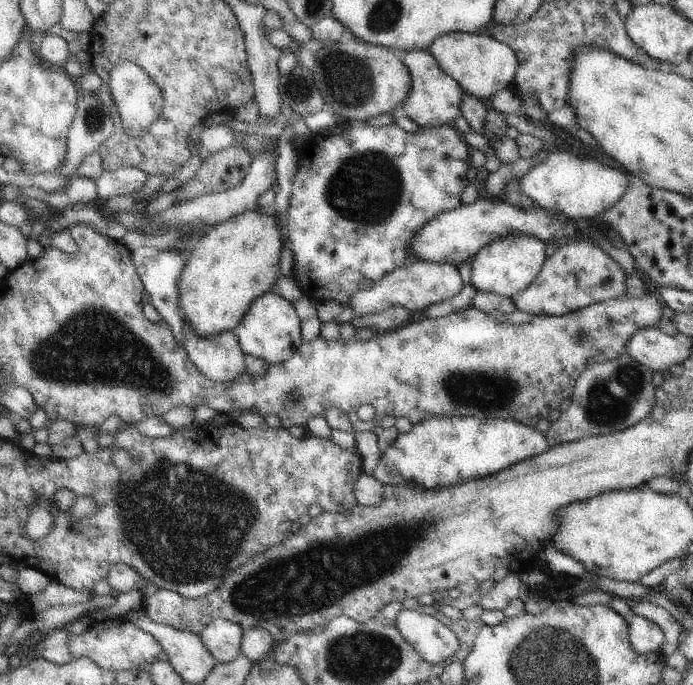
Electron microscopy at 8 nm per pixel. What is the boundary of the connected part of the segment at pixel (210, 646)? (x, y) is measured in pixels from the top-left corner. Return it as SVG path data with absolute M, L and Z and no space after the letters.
M217 618L212 619L200 636L204 646L210 651L215 661L228 664L235 661L241 653L243 628L235 622Z

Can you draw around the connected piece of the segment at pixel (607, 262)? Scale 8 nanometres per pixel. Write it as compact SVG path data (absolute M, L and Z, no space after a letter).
M571 241L569 245L556 249L552 257L542 265L532 284L511 299L519 311L561 317L602 301L628 297L626 277L618 263L599 246L594 246L589 241Z

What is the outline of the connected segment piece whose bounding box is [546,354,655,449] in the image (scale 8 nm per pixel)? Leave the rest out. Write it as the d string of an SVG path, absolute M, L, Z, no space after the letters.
M630 355L605 363L590 365L577 380L570 408L549 428L549 449L589 436L607 435L638 424L650 414L655 403L652 371Z

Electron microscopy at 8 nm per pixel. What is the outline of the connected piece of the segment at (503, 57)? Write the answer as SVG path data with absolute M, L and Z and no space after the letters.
M470 33L445 34L429 46L428 52L438 61L439 67L460 84L464 92L481 101L514 86L513 80L518 68L516 53L494 37Z

